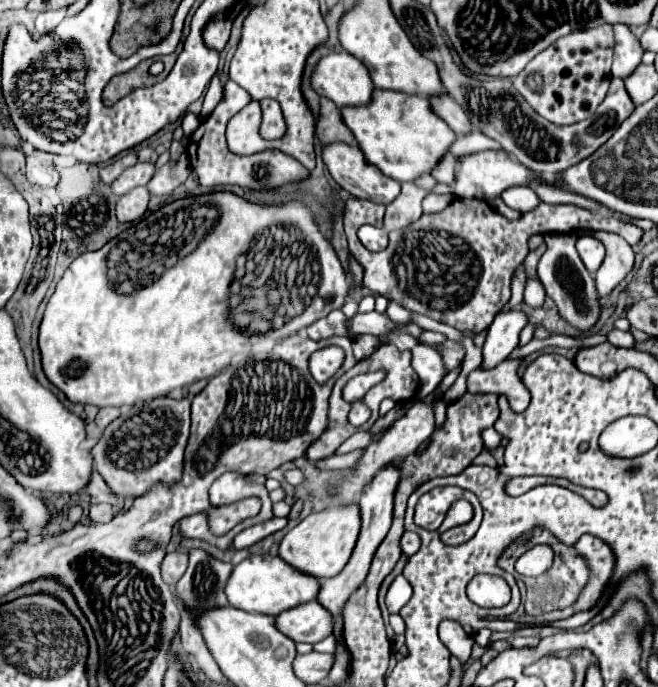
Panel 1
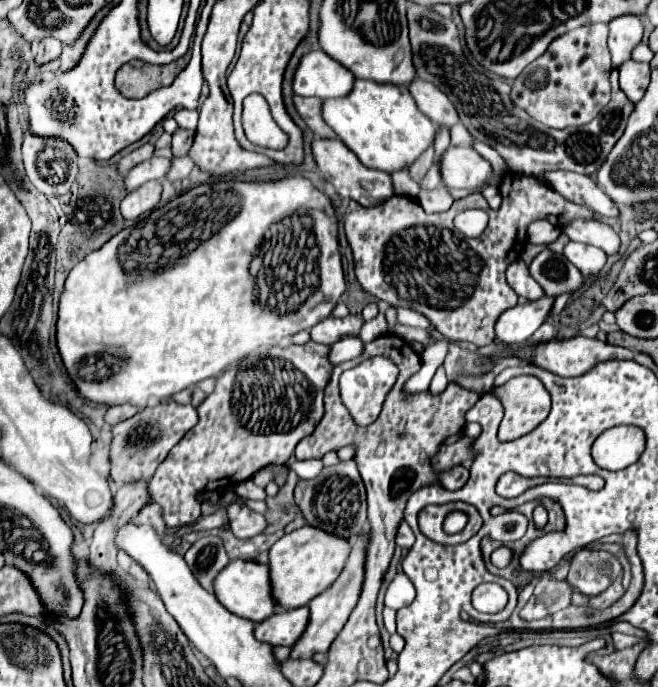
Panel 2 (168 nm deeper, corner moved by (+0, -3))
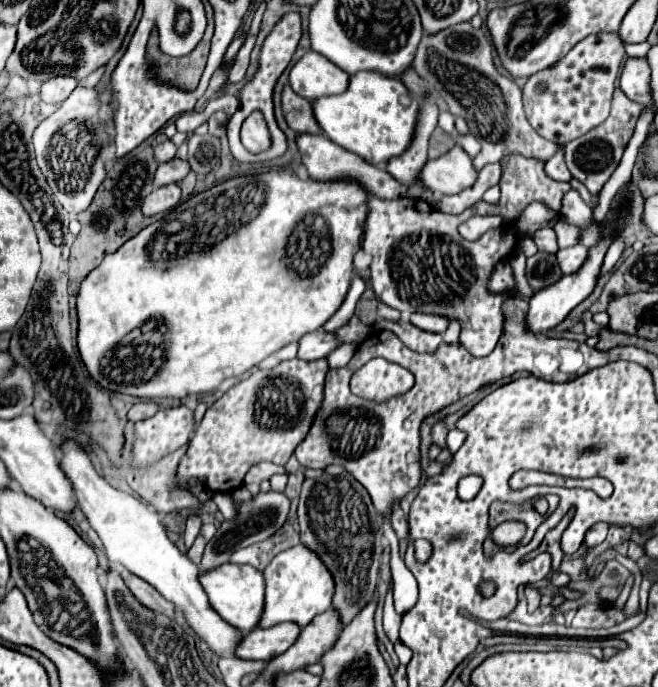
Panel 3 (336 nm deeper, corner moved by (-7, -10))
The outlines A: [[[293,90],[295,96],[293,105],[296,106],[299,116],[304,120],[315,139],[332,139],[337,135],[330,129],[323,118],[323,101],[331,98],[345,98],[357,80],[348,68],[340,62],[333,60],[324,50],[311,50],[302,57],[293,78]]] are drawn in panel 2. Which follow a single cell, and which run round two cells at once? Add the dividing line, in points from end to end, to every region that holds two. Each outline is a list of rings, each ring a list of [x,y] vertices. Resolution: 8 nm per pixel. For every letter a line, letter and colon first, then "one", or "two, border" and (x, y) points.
A: two, border (295, 95), (318, 97), (322, 101)

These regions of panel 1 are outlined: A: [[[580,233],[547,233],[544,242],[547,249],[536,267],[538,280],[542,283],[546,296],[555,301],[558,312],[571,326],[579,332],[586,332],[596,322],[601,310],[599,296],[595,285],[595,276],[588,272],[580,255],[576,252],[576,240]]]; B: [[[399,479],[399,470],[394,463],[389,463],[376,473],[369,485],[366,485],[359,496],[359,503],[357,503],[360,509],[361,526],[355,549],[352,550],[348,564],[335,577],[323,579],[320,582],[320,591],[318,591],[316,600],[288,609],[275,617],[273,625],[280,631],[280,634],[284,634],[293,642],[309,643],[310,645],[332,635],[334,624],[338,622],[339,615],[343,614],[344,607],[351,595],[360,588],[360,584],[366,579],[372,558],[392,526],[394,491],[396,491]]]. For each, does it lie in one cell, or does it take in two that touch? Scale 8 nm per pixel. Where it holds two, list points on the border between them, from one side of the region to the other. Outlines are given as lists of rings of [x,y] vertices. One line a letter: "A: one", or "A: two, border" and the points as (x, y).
A: one
B: two, border (316, 600), (330, 613), (333, 624)

